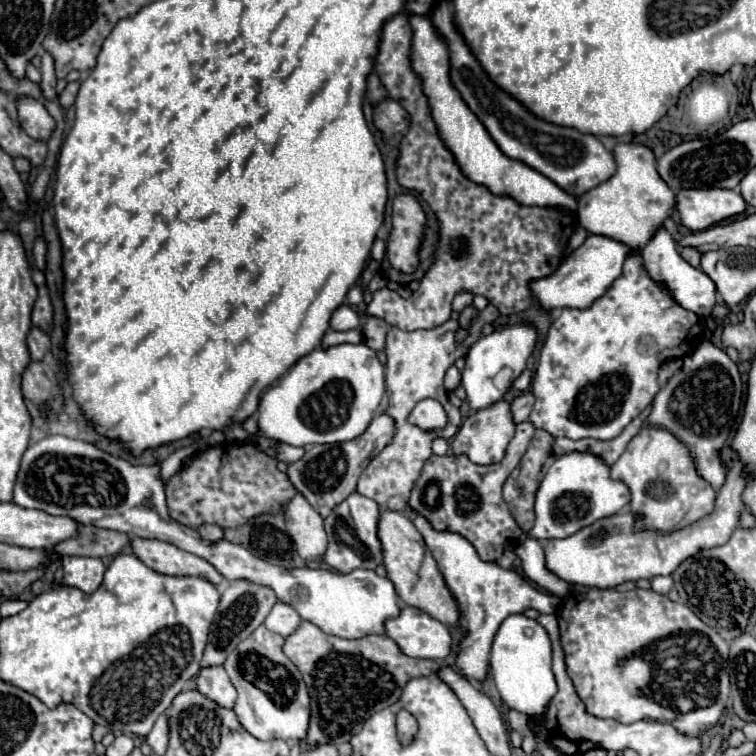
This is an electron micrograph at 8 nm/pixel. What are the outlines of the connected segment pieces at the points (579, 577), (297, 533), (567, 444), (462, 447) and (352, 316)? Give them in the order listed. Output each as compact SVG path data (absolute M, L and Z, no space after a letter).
M734 461L726 483L718 491L714 511L702 517L700 521L674 531L670 535L666 533L634 533L632 525L636 517L630 511L616 513L612 517L604 517L578 533L566 537L566 539L548 539L544 543L546 553L546 565L550 573L556 573L560 579L584 585L592 589L612 589L616 585L622 585L626 581L638 581L638 579L654 579L660 575L672 575L682 561L696 555L700 549L710 549L716 545L724 545L728 537L738 527L740 511L742 511L742 491L744 491L744 477L742 477L742 463Z
M296 493L284 511L286 529L292 537L298 553L306 561L318 561L326 551L326 533L322 517L308 505L308 501Z
M650 407L644 409L616 439L610 439L610 441L596 441L596 439L580 439L580 441L570 441L566 437L555 438L555 445L560 449L566 449L566 451L586 451L586 453L596 453L596 457L600 457L606 465L612 465L626 449L628 441L640 431L646 415L648 415Z
M498 401L492 407L480 409L474 415L466 417L460 431L456 433L456 437L452 439L452 453L458 455L466 455L472 463L476 465L492 465L492 463L500 463L506 447L510 443L510 439L514 437L514 421L510 415L510 403L506 401Z
M342 305L334 311L332 319L330 319L330 329L334 331L350 331L350 329L360 329L360 315L348 307Z

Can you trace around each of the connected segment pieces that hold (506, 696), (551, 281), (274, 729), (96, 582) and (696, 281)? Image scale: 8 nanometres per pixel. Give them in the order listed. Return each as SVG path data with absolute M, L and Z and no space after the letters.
M510 615L498 629L492 651L490 651L490 669L496 689L502 701L532 719L542 717L548 701L556 693L556 681L552 675L552 649L546 629L524 615Z
M588 235L586 241L580 245L580 249L572 251L558 267L556 273L550 277L532 281L532 293L542 303L544 309L558 309L558 307L574 307L574 309L586 309L606 293L606 289L612 285L616 277L622 273L622 265L632 253L628 245L620 245L620 241L612 241L610 237L596 237Z
M260 625L224 661L224 669L238 691L234 713L242 727L256 739L298 741L306 737L310 721L310 697L296 665L282 653L284 637Z
M62 557L64 585L82 589L84 593L94 593L102 585L104 563L98 557Z
M664 227L644 247L642 261L644 261L644 269L648 271L652 281L656 281L658 285L664 285L668 289L668 293L672 295L672 299L680 307L684 307L688 311L694 311L698 317L708 317L710 315L710 311L712 311L712 307L716 303L716 285L714 285L714 281L704 271L694 269L692 265L688 265L678 255L677 244L668 235L668 231Z

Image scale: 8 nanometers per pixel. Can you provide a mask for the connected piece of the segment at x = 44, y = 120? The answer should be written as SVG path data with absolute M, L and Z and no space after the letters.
M16 97L16 107L18 107L18 121L22 129L32 139L48 141L50 133L54 131L54 119L44 109L44 105L34 97Z

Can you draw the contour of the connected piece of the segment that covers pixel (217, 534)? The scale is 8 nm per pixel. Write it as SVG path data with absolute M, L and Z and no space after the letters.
M204 523L204 525L200 525L196 531L200 533L200 537L204 537L204 539L208 539L208 541L220 541L220 539L224 537L224 535L222 535L222 529L220 529L218 525L208 525L208 523Z

